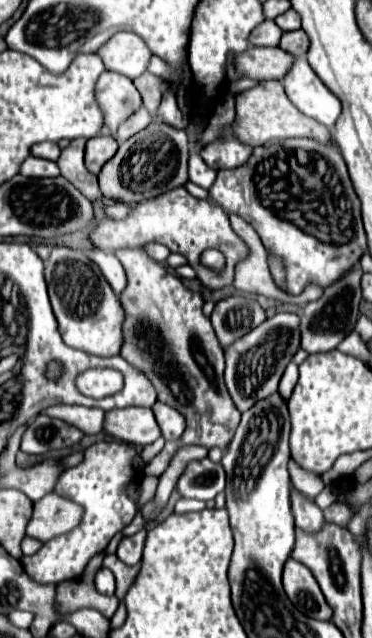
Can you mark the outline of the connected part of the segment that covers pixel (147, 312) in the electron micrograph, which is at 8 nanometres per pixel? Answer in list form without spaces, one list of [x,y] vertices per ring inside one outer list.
[[[145,247],[117,249],[115,257],[127,273],[127,287],[119,295],[125,311],[123,345],[119,355],[137,371],[147,375],[157,391],[157,401],[175,407],[187,421],[181,439],[165,443],[161,453],[145,467],[147,477],[161,477],[173,455],[185,445],[225,449],[239,425],[241,413],[225,389],[225,357],[211,321],[203,313],[201,293],[187,289],[173,271],[151,259]]]

